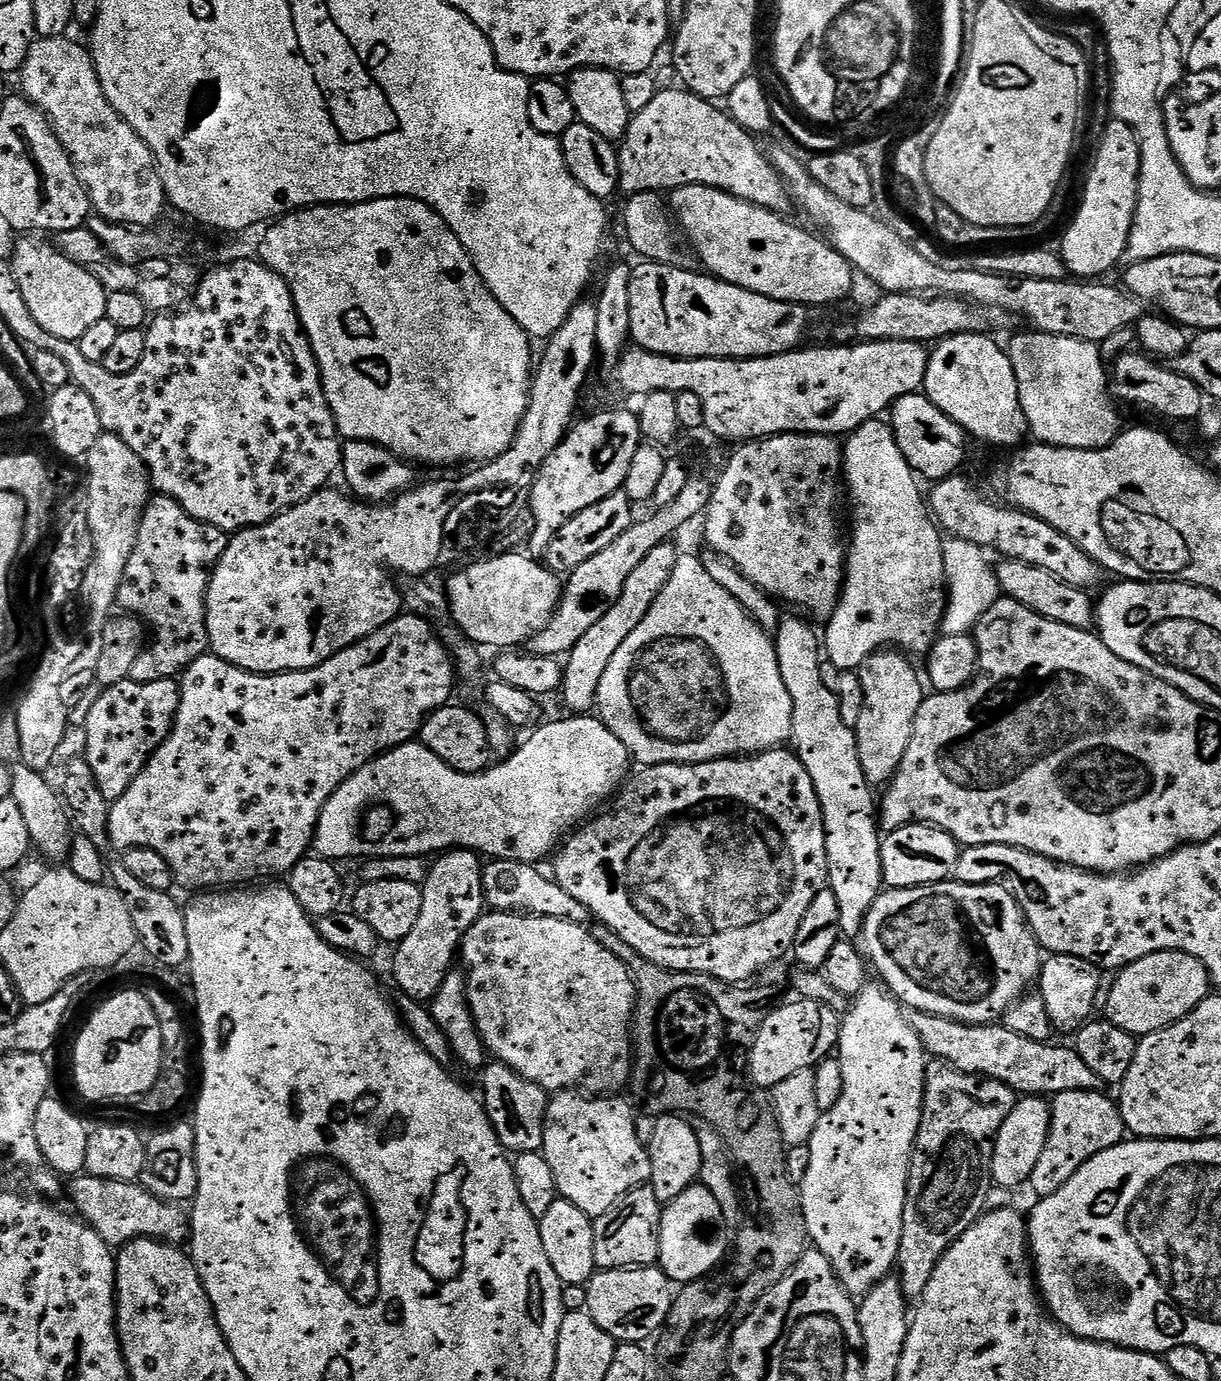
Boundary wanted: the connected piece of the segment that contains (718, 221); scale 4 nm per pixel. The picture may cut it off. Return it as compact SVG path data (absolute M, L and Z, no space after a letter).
M691 184L691 185L690 185L690 186L682 186L682 187L681 187L681 188L673 188L673 189L671 189L671 192L670 192L670 208L671 208L671 211L672 211L672 212L673 212L673 213L674 213L674 216L675 216L675 219L676 219L676 220L677 220L677 221L678 221L678 228L679 228L679 231L680 231L680 232L681 232L681 233L683 233L683 235L684 235L684 236L685 236L685 237L686 237L686 240L687 240L687 236L686 236L686 235L688 235L688 240L689 240L689 241L688 241L688 240L687 240L687 243L688 243L688 244L689 244L689 245L690 245L690 248L691 248L691 244L690 244L690 243L692 243L692 248L693 248L693 249L692 249L692 248L691 248L691 251L692 251L692 252L693 252L693 253L694 253L694 256L695 256L695 252L694 252L694 251L696 251L696 256L697 256L697 258L698 258L698 259L700 259L700 260L701 260L701 262L702 262L702 263L704 263L704 264L705 264L705 266L706 266L706 267L708 267L708 268L705 268L705 269L707 269L707 271L708 271L708 272L709 272L709 273L711 273L711 275L713 275L713 276L715 276L715 277L717 277L717 278L719 278L719 279L721 279L721 280L724 280L724 281L725 281L725 282L727 282L727 283L728 283L728 284L733 284L733 285L734 285L734 286L742 286L742 287L743 287L743 288L745 288L745 289L746 289L746 290L750 290L750 291L751 291L751 292L753 292L753 293L754 293L754 294L762 294L762 295L763 295L763 296L765 296L765 297L766 297L766 298L774 298L774 299L775 299L775 300L787 300L787 301L789 301L789 302L809 302L809 301L808 301L808 300L844 300L844 299L846 299L846 298L847 298L847 296L848 296L848 295L850 295L850 294L851 294L851 292L852 292L852 276L853 276L853 277L854 277L854 269L853 269L853 267L852 267L852 265L851 265L851 264L849 264L849 263L848 263L848 260L847 260L847 259L846 259L846 258L842 258L842 254L838 254L838 250L837 250L837 249L836 249L836 248L834 248L834 247L832 247L832 245L831 245L831 244L829 244L829 243L828 243L828 241L827 241L827 239L824 239L824 238L821 238L821 237L820 237L820 236L819 236L819 235L816 235L816 236L817 236L817 237L816 237L816 236L811 236L811 234L810 234L810 233L808 233L808 232L807 232L807 230L806 230L806 229L804 229L804 228L799 228L799 226L798 226L798 225L796 225L796 224L791 224L791 222L790 222L790 221L788 221L788 218L785 218L785 217L784 217L784 216L783 216L783 215L781 215L781 213L779 213L779 212L771 212L771 211L770 211L770 210L766 210L766 209L765 209L765 208L759 208L759 207L758 207L758 206L754 206L754 205L753 205L753 204L751 204L751 203L750 203L750 202L746 202L746 201L745 201L745 200L739 200L739 199L738 199L738 198L734 198L734 197L733 197L733 196L731 196L731 195L730 195L730 194L726 194L726 193L725 193L725 192L723 192L723 191L722 191L722 190L718 190L718 189L717 189L717 188L711 188L711 187L710 187L710 186L702 186L702 185L701 185L701 184Z

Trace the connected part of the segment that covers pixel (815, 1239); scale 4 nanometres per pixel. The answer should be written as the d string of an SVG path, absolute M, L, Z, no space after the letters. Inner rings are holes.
M866 986L861 990L860 995L855 997L851 1006L843 1013L840 1022L838 1059L842 1068L842 1086L844 1089L842 1090L842 1096L840 1100L838 1100L838 1104L829 1112L823 1113L820 1121L814 1126L814 1134L807 1142L810 1150L810 1170L806 1170L806 1178L799 1185L802 1206L806 1214L809 1241L814 1245L815 1251L820 1252L828 1259L830 1266L836 1271L836 1277L840 1280L840 1285L845 1288L848 1295L853 1298L862 1298L878 1282L882 1282L890 1275L893 1269L897 1267L900 1259L902 1214L904 1213L906 1194L908 1193L908 1171L912 1165L912 1151L916 1148L918 1130L922 1122L924 1083L926 1082L926 1070L928 1069L929 1061L929 1057L924 1050L922 1038L916 1032L916 1025L911 1019L907 1020L907 1018L904 1017L906 1012L900 1001L888 991L887 987L872 987L873 986Z

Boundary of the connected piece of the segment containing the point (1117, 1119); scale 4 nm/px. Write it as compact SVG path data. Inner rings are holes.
M1103 1091L1099 1092L1060 1092L1051 1097L1050 1107L1052 1121L1046 1138L1046 1146L1042 1146L1042 1158L1034 1166L1034 1174L1030 1174L1028 1184L1043 1198L1062 1190L1090 1158L1102 1154L1102 1150L1110 1150L1116 1144L1123 1144L1126 1139L1124 1119L1120 1113L1119 1103Z

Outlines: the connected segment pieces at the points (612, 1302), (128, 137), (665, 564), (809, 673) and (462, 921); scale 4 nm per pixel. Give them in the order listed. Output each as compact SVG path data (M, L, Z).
M659 1266L647 1268L606 1268L588 1281L589 1316L621 1344L644 1344L663 1329L672 1313L674 1284Z
M67 35L46 36L37 39L32 45L30 54L18 73L20 84L24 87L22 95L35 108L41 108L47 114L52 129L70 154L72 164L84 183L84 189L88 191L95 215L115 224L130 224L138 228L153 227L159 221L156 219L163 214L164 208L166 209L164 187L154 154L150 146L142 142L140 135L122 119L118 110L110 106L96 73L91 51L85 45L83 48L78 41L68 39Z
M665 542L654 548L642 560L641 565L630 574L626 580L626 586L618 602L606 612L601 619L586 634L578 640L565 661L564 682L562 685L562 697L564 696L568 712L575 715L587 715L591 713L596 703L596 696L600 690L602 675L606 672L606 667L618 652L626 638L638 628L642 621L649 614L649 610L657 600L658 594L666 586L676 564L679 560L679 551L676 552L674 544Z
M785 615L774 633L778 668L782 670L782 682L786 682L786 690L790 690L792 703L790 744L802 766L810 770L814 790L818 790L818 802L822 802L822 818L826 826L827 887L838 898L840 931L845 937L856 938L861 935L866 914L885 887L878 800L872 797L873 785L869 784L862 770L855 731L842 722L840 700L830 686L822 682L821 637L811 628L813 625L803 615L800 616Z
M449 850L431 861L432 869L422 880L422 911L414 930L395 945L392 956L392 976L399 990L415 1000L430 1002L438 994L442 982L453 971L452 959L457 959L464 936L485 911L484 870L482 860L471 850Z

